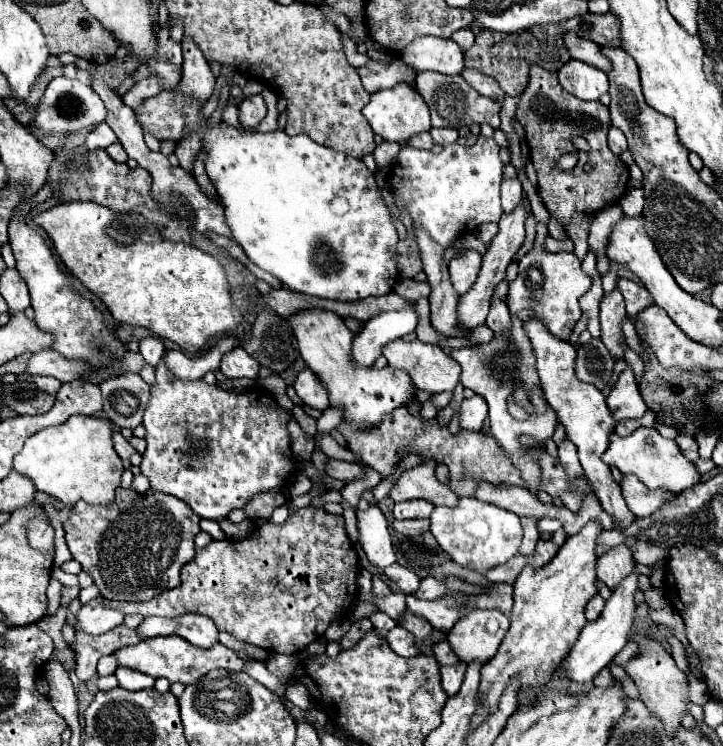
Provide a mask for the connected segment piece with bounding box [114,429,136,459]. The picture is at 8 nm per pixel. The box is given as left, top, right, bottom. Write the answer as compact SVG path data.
M116 429L116 433L114 433L114 449L116 449L116 453L122 457L122 459L130 459L130 455L132 453L136 453L136 449L122 437L122 433Z

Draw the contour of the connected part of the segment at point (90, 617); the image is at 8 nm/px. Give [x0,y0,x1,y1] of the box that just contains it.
[74,597,124,635]

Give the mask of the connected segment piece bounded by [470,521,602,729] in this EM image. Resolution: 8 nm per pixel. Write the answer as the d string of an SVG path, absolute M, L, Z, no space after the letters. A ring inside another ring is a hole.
M590 521L586 527L580 529L580 533L566 539L550 565L542 565L542 569L534 569L528 565L518 575L518 581L514 583L514 607L510 613L510 627L498 653L482 665L478 691L480 709L474 713L470 729L476 729L486 717L494 713L494 709L498 709L504 687L510 685L514 679L518 679L520 689L544 687L578 639L582 627L586 625L586 601L598 593L594 585L598 581L594 571L594 549L600 531L600 525L596 521Z

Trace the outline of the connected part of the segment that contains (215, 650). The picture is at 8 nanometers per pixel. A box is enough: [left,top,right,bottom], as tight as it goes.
[116,635,252,685]

